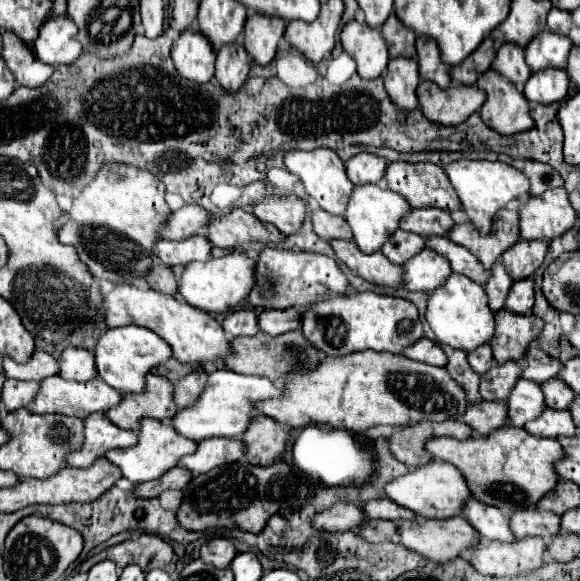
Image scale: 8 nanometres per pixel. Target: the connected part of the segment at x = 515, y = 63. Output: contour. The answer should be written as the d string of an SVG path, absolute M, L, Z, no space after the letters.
M502 44L492 62L492 70L498 72L502 78L510 80L512 84L516 84L516 88L520 90L532 74L524 60L524 50L518 44Z

